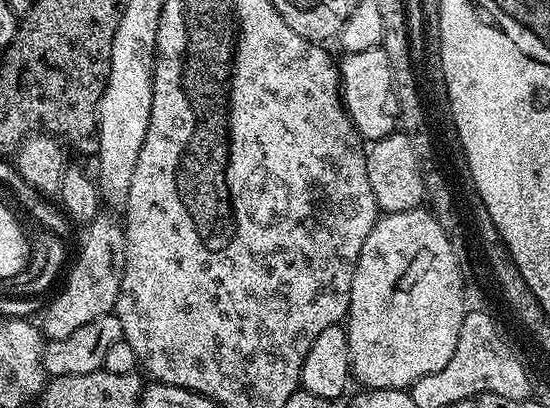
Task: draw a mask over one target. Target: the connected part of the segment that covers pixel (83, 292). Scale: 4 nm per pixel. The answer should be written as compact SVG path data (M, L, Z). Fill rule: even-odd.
M106 214L96 216L87 225L83 257L78 268L75 268L69 282L54 293L55 301L48 306L47 313L43 316L41 331L47 340L69 338L69 334L73 334L73 330L81 330L85 322L93 322L93 318L114 313L123 277L123 248L127 245L123 230L124 225L120 221L118 224Z

